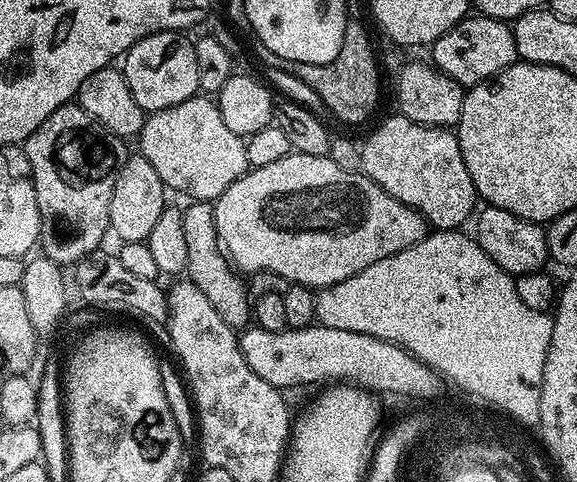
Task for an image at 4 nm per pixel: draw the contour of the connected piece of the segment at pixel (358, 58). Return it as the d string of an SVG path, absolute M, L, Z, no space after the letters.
M354 21L347 22L340 53L331 63L285 63L267 53L260 55L260 59L270 69L299 79L342 123L364 122L378 103L378 59L374 56L374 43L369 33Z

